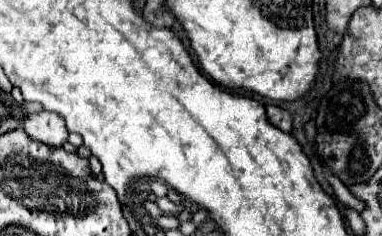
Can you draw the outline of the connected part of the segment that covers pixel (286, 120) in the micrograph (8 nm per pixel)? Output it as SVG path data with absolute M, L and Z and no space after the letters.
M269 104L269 106L267 106L267 118L269 118L269 122L271 122L273 126L277 126L279 130L287 133L291 132L291 114L289 114L287 110Z

